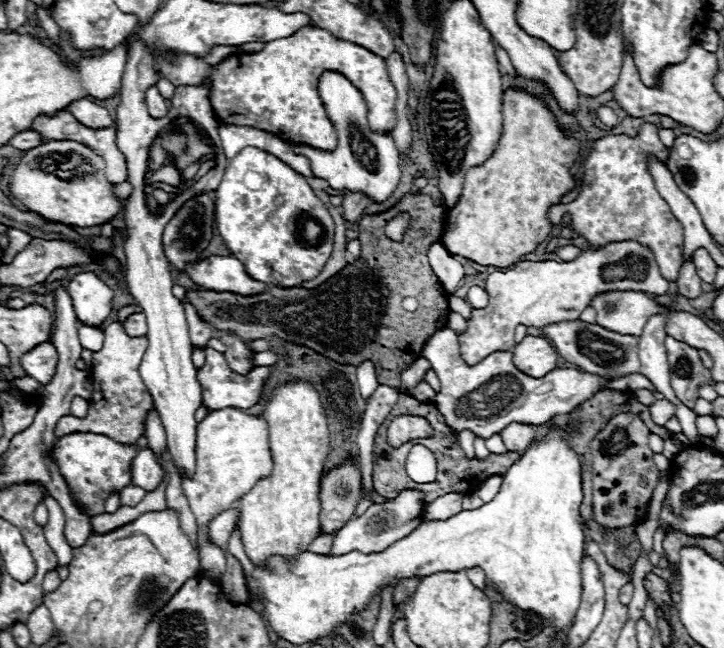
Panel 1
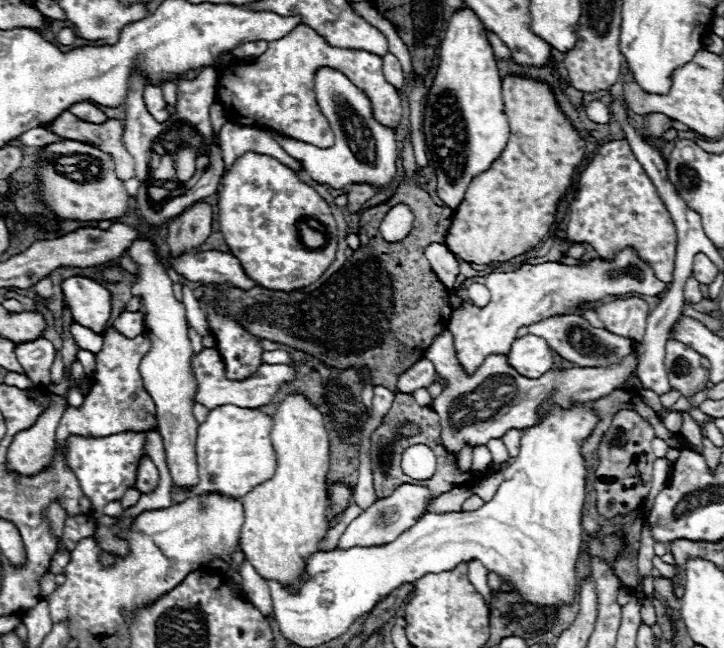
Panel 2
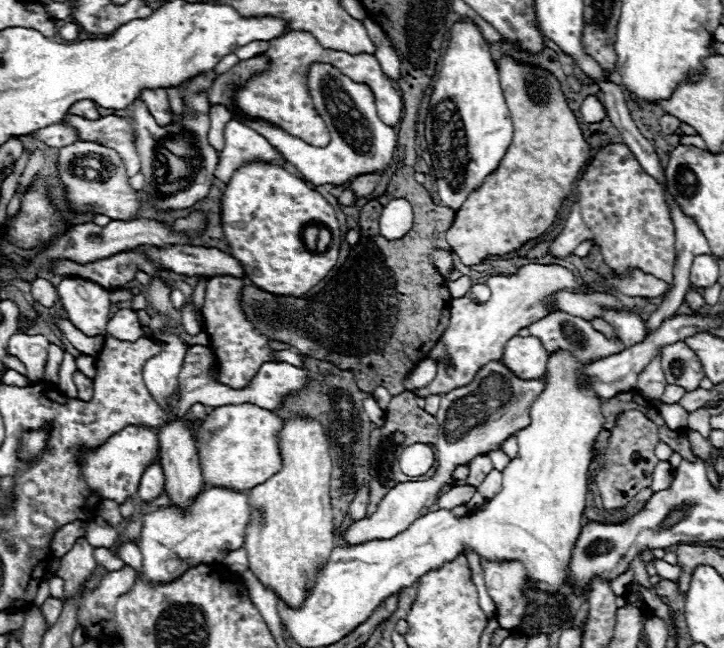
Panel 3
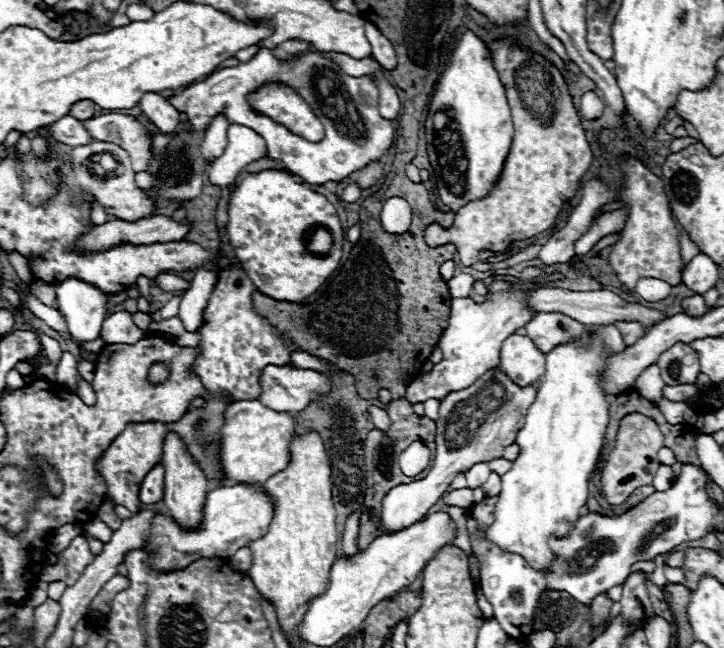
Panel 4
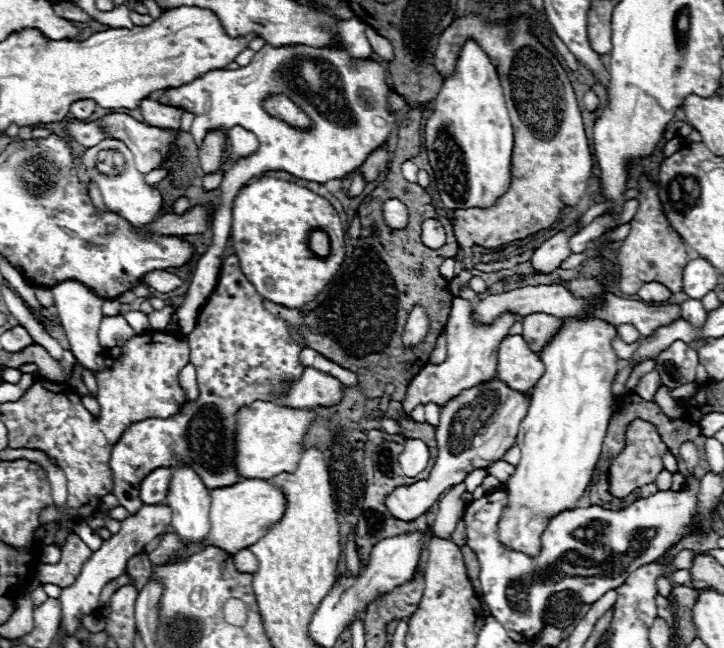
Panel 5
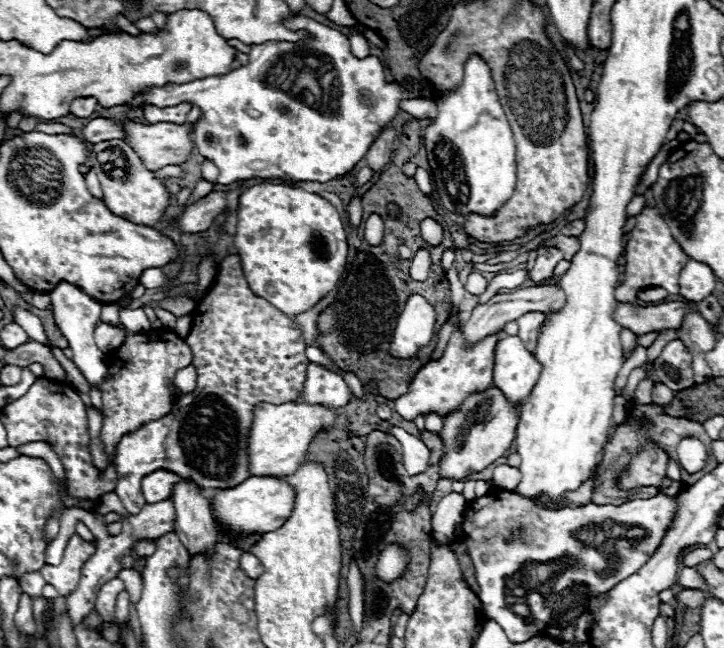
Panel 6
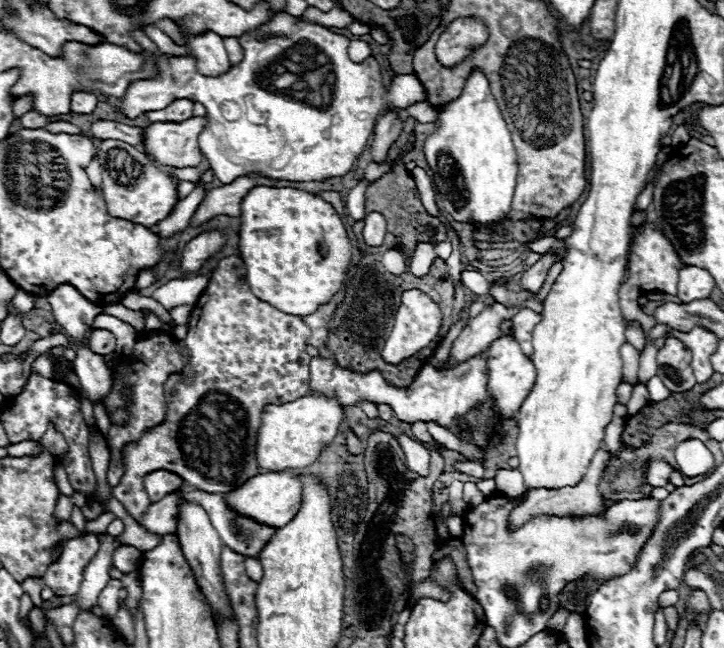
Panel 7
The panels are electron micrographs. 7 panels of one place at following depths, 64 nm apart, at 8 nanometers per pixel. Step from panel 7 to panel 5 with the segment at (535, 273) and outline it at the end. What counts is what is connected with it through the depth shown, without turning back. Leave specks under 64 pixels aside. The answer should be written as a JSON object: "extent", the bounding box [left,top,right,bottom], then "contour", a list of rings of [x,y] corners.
{"extent":[532,220,578,274],"contour":[[[574,220],[568,228],[560,230],[556,236],[552,236],[550,240],[546,240],[544,244],[538,246],[538,250],[532,256],[532,266],[540,272],[540,274],[550,274],[552,270],[556,270],[572,252],[568,246],[568,240],[578,232],[576,226],[578,220]]]}

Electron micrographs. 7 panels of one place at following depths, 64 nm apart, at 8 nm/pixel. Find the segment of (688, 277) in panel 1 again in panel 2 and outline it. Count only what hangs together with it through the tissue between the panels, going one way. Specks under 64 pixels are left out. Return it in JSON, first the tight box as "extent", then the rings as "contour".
{"extent":[684,274,702,304],"contour":[[[690,274],[690,278],[688,278],[686,284],[684,284],[684,298],[686,298],[688,302],[694,302],[694,304],[702,300],[700,284],[698,284],[698,280],[694,278],[694,274]]]}

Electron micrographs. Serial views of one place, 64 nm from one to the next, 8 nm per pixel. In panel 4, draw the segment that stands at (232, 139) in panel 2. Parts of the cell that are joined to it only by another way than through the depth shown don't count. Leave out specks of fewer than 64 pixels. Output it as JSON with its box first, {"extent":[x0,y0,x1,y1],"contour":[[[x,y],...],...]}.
{"extent":[204,124,268,186],"contour":[[[230,124],[228,146],[224,154],[212,164],[212,168],[206,170],[204,178],[216,186],[232,184],[242,168],[246,168],[250,162],[264,158],[266,154],[268,150],[262,136],[242,124]]]}

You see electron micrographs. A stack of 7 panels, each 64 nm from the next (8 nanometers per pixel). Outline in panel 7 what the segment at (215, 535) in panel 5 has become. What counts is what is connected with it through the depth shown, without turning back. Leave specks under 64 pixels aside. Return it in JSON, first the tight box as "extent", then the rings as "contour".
{"extent":[224,470,302,528],"contour":[[[286,470],[286,472],[264,472],[264,474],[252,476],[252,480],[246,480],[240,488],[236,488],[236,492],[224,494],[224,500],[236,514],[248,516],[260,524],[282,528],[284,524],[288,524],[296,516],[296,512],[300,508],[302,484],[296,478],[296,474],[290,470]]]}

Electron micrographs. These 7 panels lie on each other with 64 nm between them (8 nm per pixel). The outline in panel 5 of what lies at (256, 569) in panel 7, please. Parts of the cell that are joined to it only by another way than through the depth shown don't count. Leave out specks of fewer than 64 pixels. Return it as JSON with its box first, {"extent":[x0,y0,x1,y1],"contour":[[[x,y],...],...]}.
{"extent":[234,548,258,574],"contour":[[[244,548],[244,550],[234,554],[234,564],[236,564],[238,572],[246,572],[246,574],[256,572],[256,568],[258,568],[258,560],[248,548]]]}

